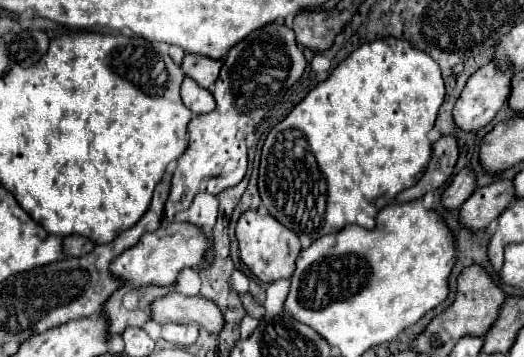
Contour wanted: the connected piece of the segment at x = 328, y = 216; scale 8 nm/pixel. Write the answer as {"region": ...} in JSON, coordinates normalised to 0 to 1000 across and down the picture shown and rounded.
{"region":[[[742,104],[689,126],[513,367],[494,468],[494,541],[510,591],[563,653],[586,653],[594,669],[643,653],[662,630],[716,636],[719,597],[758,541],[803,501],[826,423],[815,373],[830,350],[845,272],[838,182],[788,120]]]}

